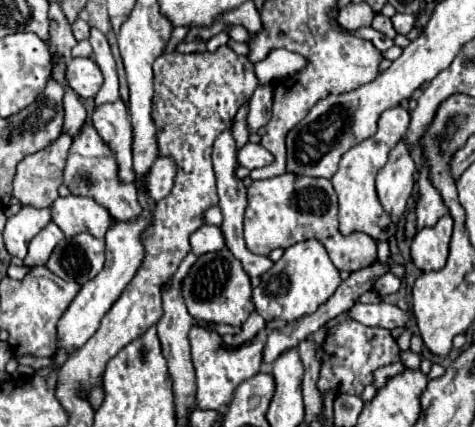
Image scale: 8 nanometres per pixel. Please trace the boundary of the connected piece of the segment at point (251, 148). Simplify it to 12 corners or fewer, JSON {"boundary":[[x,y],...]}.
{"boundary":[[256,143],[238,151],[238,163],[256,169],[272,163],[272,155]]}

